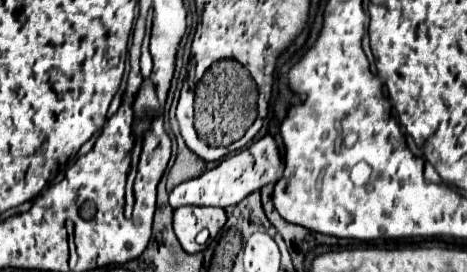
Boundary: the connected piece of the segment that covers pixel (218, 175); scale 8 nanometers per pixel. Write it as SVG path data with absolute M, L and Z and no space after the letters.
M272 135L262 137L260 141L248 145L246 149L238 151L236 155L224 159L218 167L204 171L200 177L180 183L170 193L170 205L174 209L184 205L210 205L210 207L230 207L238 205L242 199L246 199L250 193L260 191L262 187L276 183L280 179L280 173L284 171L284 157L280 155L280 149Z

